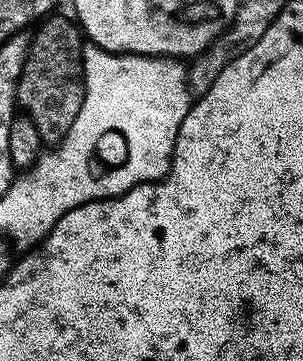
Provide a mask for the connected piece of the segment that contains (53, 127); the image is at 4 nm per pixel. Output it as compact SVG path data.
M50 16L36 26L37 34L32 34L29 43L29 54L23 63L21 78L17 80L17 104L20 112L35 123L42 142L46 146L56 146L71 131L71 123L75 123L75 115L79 115L79 107L85 98L85 54L83 52L83 34L76 22L65 17Z

